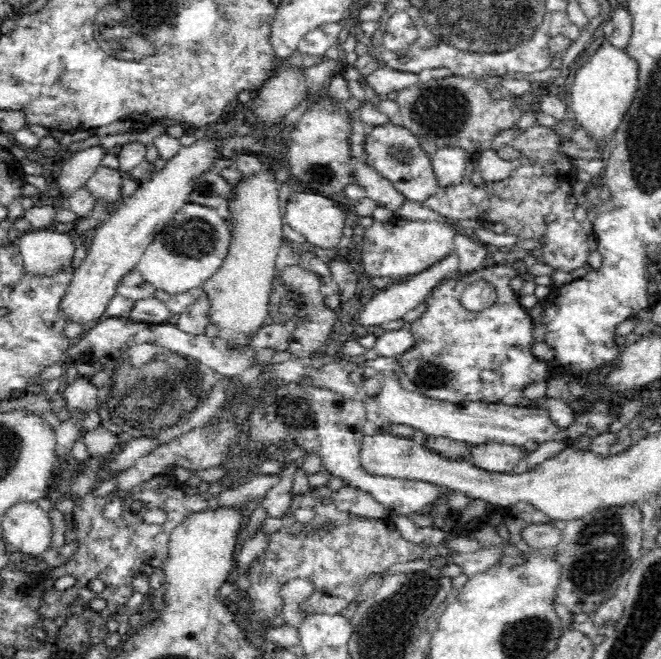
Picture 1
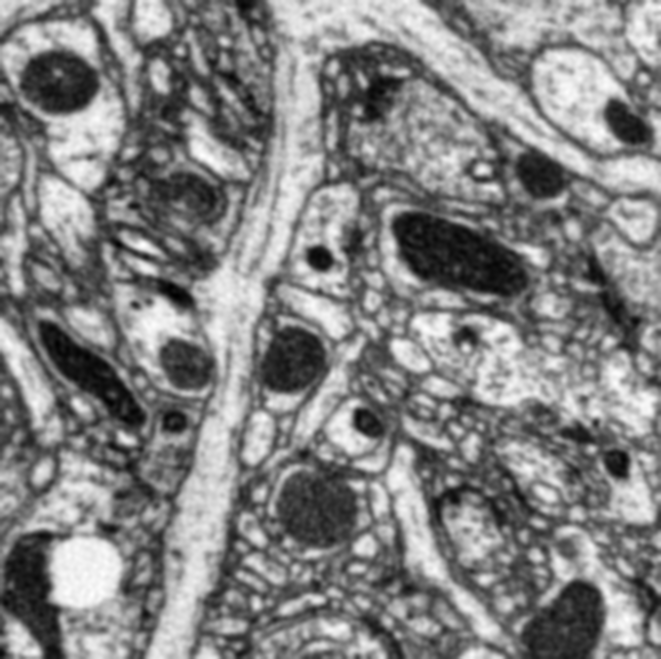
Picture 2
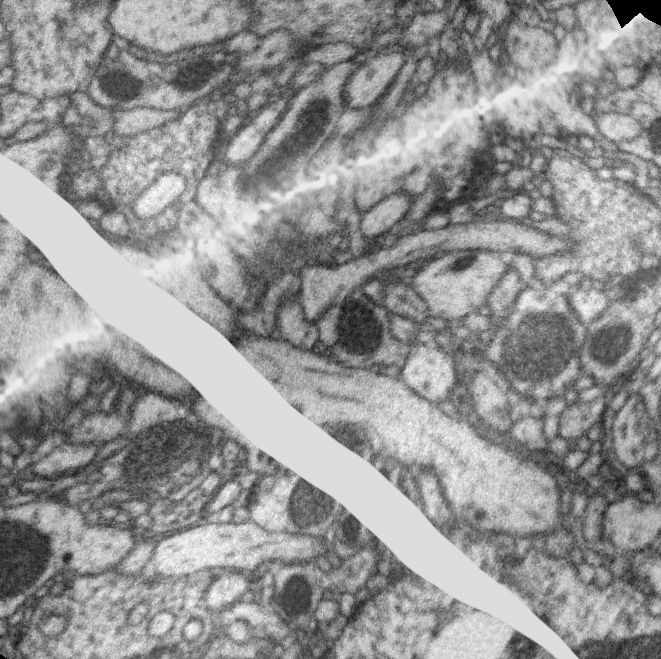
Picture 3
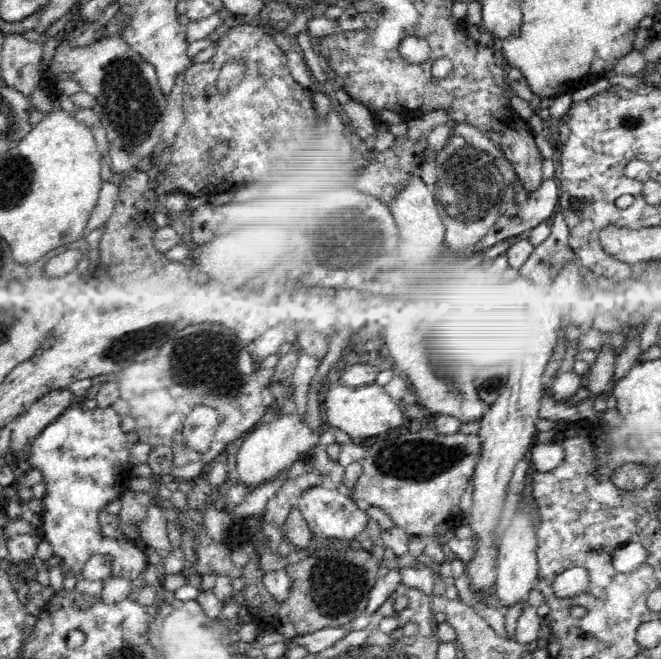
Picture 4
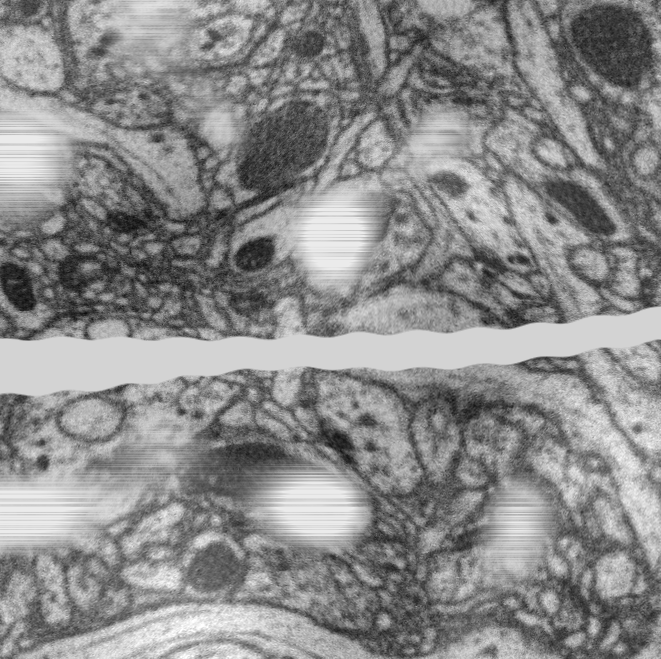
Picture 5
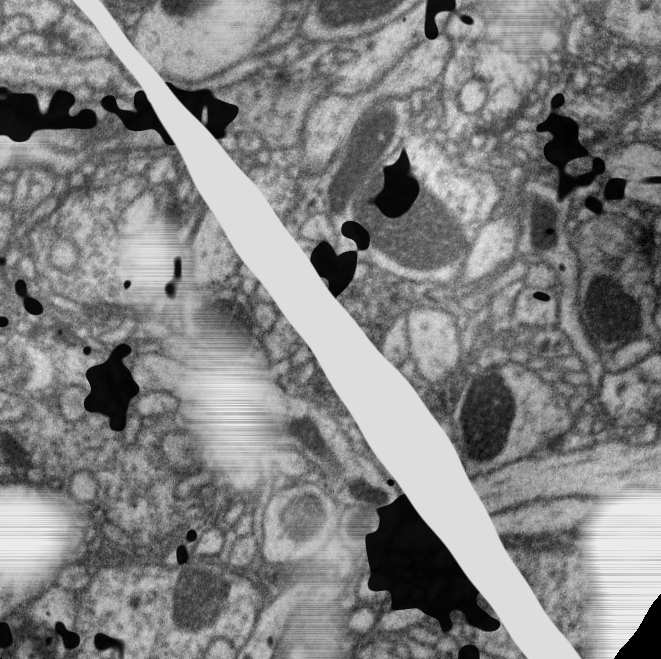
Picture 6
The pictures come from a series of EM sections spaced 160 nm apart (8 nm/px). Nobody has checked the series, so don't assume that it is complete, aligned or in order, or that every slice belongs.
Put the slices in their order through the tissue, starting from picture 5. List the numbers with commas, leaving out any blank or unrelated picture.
5, 2, 3, 1, 4, 6

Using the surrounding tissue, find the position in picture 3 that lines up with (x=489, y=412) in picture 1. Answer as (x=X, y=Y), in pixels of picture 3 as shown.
(x=391, y=120)

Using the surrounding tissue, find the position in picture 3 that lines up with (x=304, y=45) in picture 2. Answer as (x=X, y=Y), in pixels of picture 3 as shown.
(x=14, y=307)

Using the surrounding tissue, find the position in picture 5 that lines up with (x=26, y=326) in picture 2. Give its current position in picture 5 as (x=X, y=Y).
(x=608, y=213)

